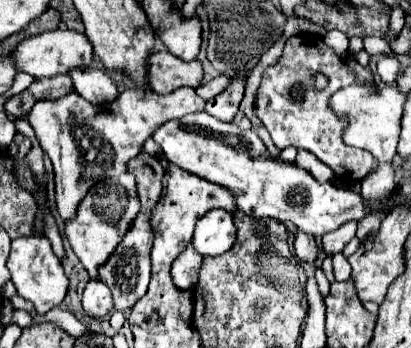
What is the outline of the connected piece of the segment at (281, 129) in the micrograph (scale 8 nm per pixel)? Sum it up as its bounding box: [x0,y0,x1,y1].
[255,34,373,180]

